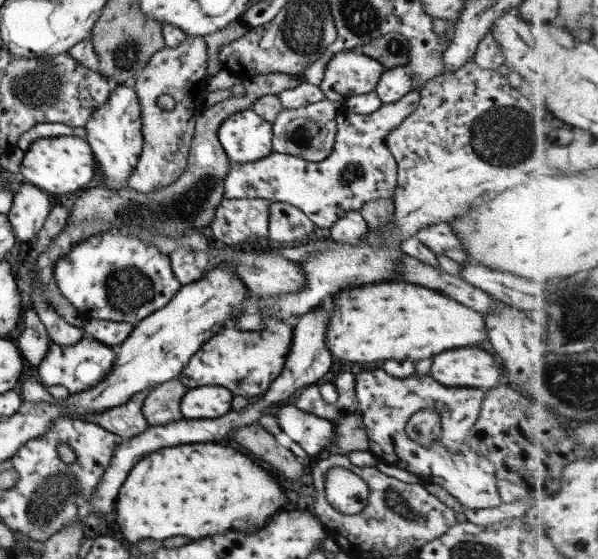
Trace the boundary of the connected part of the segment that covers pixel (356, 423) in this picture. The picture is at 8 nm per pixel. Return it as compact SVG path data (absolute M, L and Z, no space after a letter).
M355 413L342 414L336 427L336 454L346 456L350 451L364 451L368 449L368 437L362 427L362 421Z

